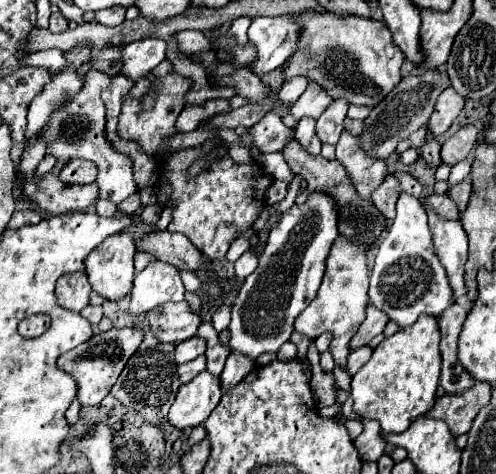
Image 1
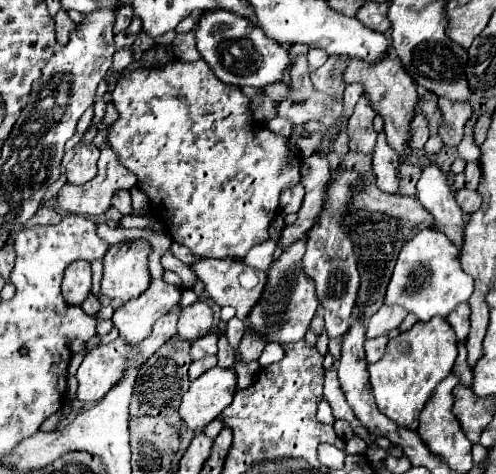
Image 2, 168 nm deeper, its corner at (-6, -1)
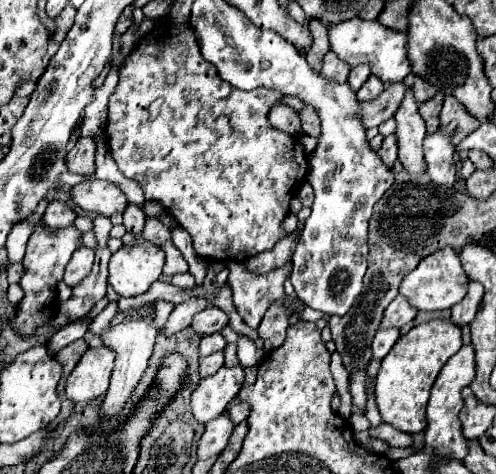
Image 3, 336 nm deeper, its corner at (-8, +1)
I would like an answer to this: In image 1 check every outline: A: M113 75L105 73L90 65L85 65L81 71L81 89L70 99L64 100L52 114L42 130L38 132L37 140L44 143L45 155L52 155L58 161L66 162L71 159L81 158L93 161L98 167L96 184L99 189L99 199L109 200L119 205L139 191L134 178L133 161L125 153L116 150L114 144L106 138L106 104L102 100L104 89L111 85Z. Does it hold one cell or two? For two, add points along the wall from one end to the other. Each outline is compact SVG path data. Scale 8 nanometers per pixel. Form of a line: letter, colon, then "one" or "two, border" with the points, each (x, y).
A: one

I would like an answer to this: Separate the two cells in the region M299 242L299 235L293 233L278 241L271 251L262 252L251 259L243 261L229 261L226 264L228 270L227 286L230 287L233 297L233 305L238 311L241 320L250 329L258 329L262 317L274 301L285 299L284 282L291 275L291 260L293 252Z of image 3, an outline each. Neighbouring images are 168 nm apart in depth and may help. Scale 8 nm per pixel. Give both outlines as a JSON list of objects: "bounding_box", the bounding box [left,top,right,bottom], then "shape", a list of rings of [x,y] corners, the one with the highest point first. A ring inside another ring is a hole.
[{"bounding_box":[245,233,299,273],"shape":[[[293,233],[278,241],[271,251],[262,252],[259,255],[245,260],[245,265],[251,272],[267,273],[283,265],[291,263],[293,252],[299,242],[299,235]]]},{"bounding_box":[226,261,291,329],"shape":[[[229,261],[226,264],[228,270],[227,286],[230,287],[233,297],[233,305],[238,311],[241,320],[245,322],[250,329],[258,329],[262,317],[270,308],[274,301],[285,299],[284,282],[291,275],[291,263],[283,265],[282,268],[270,270],[267,273],[251,272],[243,261]]]}]

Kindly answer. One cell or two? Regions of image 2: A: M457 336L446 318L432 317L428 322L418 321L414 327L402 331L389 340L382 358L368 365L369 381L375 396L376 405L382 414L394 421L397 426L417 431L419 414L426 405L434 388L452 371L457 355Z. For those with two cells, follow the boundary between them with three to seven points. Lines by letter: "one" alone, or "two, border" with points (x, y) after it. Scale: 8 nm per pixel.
A: one

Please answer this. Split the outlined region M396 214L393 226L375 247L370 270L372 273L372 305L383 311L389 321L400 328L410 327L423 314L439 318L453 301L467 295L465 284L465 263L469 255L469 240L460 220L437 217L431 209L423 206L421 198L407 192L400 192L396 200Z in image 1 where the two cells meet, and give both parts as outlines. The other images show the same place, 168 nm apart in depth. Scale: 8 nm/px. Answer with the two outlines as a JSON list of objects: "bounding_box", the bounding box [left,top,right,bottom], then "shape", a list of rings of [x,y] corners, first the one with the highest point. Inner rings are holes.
[{"bounding_box":[370,192,454,328],"shape":[[[400,192],[395,210],[394,224],[375,247],[370,265],[372,305],[383,311],[389,321],[406,328],[423,314],[439,318],[454,300],[446,270],[435,253],[427,207],[415,194]]]},{"bounding_box":[427,208,469,300],"shape":[[[429,208],[427,216],[435,253],[446,270],[453,300],[460,299],[467,295],[464,276],[469,255],[468,236],[460,220],[441,219]]]}]

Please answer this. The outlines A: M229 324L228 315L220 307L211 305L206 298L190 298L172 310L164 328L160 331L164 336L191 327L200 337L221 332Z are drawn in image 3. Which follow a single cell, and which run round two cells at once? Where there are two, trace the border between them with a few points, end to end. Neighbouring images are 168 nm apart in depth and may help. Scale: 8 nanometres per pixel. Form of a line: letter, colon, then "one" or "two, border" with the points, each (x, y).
A: two, border (210, 305), (204, 307), (192, 318), (191, 326)

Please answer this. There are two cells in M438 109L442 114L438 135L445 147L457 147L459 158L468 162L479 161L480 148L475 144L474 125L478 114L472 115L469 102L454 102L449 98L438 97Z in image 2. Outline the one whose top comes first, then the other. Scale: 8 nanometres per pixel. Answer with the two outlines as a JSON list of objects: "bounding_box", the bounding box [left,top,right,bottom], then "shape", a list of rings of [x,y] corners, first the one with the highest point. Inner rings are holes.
[{"bounding_box":[437,97,473,147],"shape":[[[438,97],[437,106],[442,114],[438,135],[442,137],[445,147],[457,147],[473,108],[469,102],[454,102],[443,97]]]},{"bounding_box":[457,114,480,162],"shape":[[[478,114],[472,115],[464,127],[463,138],[461,142],[458,143],[457,150],[459,152],[459,158],[468,162],[479,161],[480,148],[475,144],[474,138],[474,125],[478,121]]]}]

